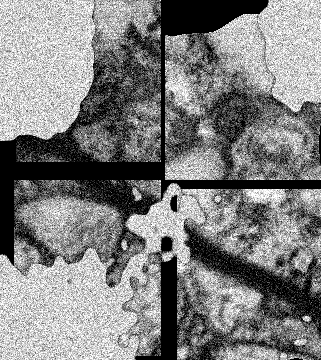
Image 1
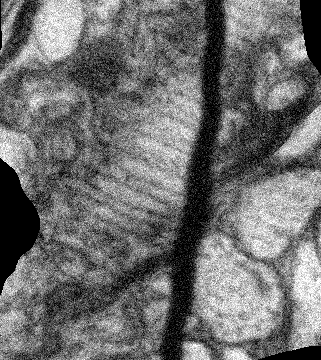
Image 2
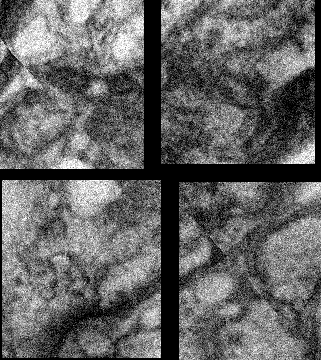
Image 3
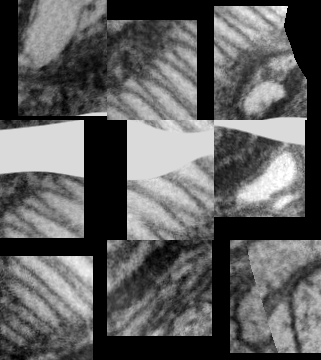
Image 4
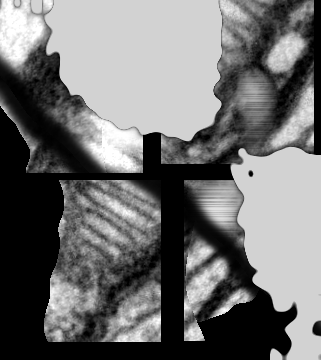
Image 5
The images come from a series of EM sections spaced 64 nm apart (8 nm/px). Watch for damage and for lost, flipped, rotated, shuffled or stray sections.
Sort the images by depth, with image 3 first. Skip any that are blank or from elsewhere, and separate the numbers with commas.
3, 1, 2, 4, 5

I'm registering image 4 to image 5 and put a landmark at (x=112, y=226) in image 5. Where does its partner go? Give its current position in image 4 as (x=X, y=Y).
(x=9, y=341)

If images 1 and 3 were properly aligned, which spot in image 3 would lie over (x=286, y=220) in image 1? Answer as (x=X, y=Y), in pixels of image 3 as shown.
(x=75, y=225)

